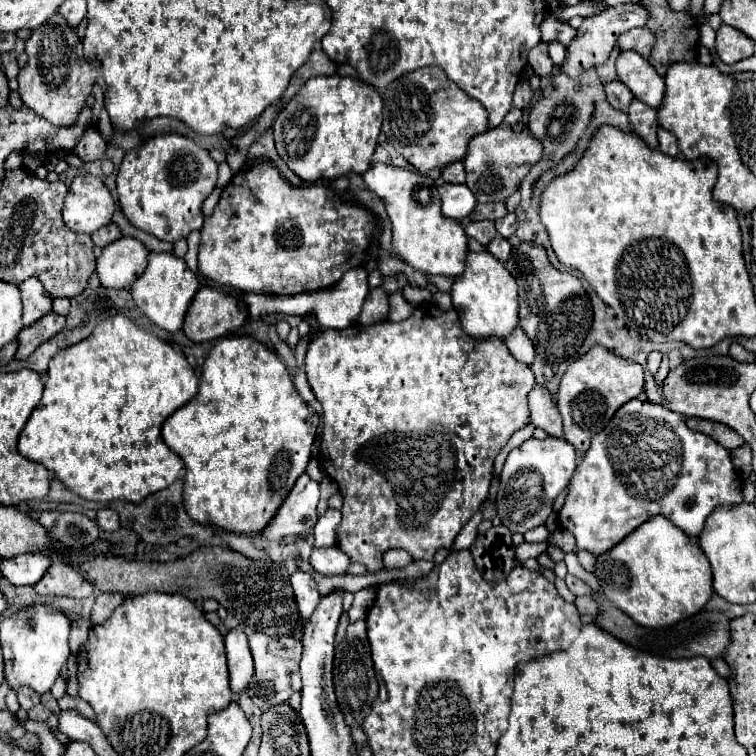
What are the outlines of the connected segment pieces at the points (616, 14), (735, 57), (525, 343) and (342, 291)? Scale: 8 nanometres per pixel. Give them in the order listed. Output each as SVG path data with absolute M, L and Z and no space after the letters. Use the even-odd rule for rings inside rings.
M624 3L624 5L616 5L616 7L608 7L606 11L602 11L600 15L594 15L592 19L586 19L580 27L578 27L578 35L572 39L572 43L568 45L568 53L566 53L566 59L562 63L562 71L570 77L578 77L582 71L590 69L590 67L598 67L602 65L612 47L616 45L618 37L630 29L636 29L636 27L644 27L646 23L650 21L650 13L644 5L636 5L636 3ZM622 15L624 19L628 19L630 25L622 25Z
M720 25L720 29L716 31L716 53L720 61L732 65L754 55L754 41L740 29L734 29L730 25Z
M516 327L516 329L514 329L508 337L504 337L502 341L506 343L508 351L510 351L518 361L522 361L522 363L526 363L526 365L530 365L530 363L534 361L532 341L526 337L526 333L524 333L520 327Z
M364 267L348 269L344 273L344 277L334 285L334 289L324 289L324 291L316 291L316 293L300 293L300 295L248 295L248 293L244 293L252 317L262 317L266 313L282 313L282 315L314 313L318 323L326 329L328 327L344 329L348 325L356 323L366 295L368 295L368 273L364 271Z

